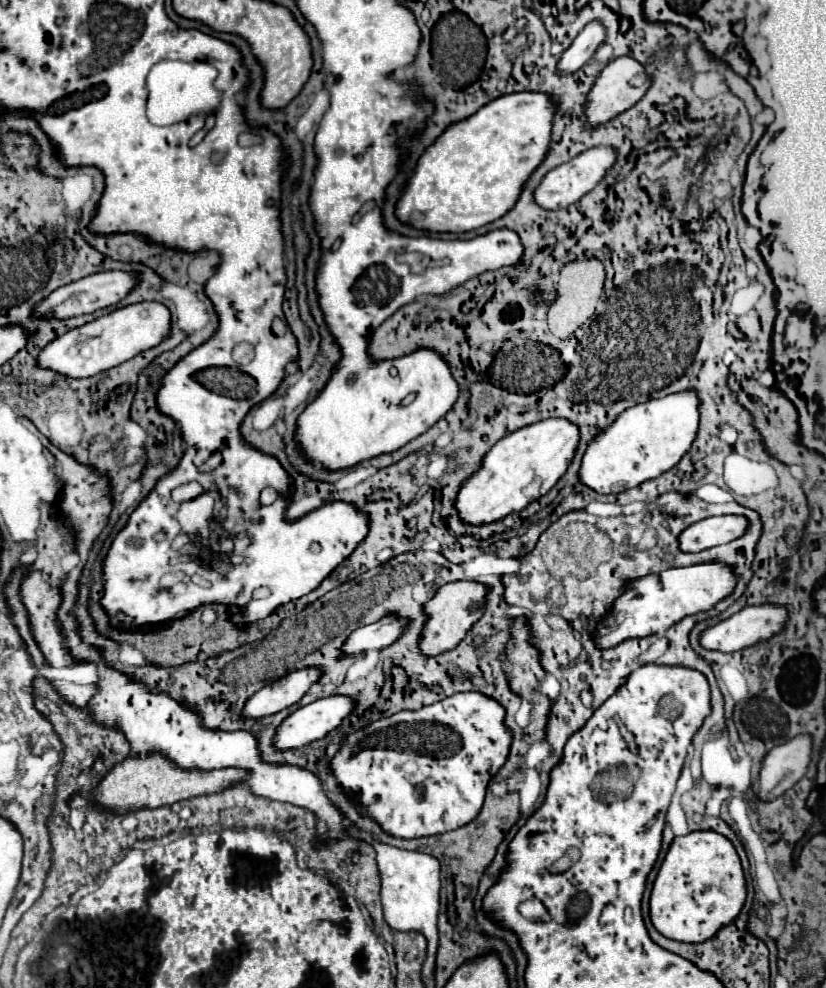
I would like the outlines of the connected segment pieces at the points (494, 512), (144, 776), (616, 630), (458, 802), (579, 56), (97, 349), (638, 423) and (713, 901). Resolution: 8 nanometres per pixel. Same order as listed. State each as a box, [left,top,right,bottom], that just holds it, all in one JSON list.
[[457,418,579,524],[95,752,245,814],[597,562,737,648],[331,692,513,838],[559,20,605,72],[37,302,171,378],[581,390,701,494],[649,830,747,942]]

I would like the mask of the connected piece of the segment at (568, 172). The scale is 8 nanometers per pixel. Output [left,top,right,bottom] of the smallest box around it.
[535,146,617,210]

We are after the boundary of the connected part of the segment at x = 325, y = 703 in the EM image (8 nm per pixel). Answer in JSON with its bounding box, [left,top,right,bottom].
[275,694,357,750]

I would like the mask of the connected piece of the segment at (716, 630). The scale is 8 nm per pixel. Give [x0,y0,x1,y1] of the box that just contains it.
[701,604,789,652]

